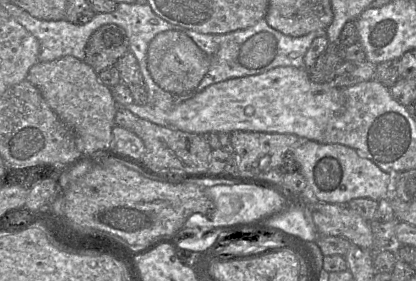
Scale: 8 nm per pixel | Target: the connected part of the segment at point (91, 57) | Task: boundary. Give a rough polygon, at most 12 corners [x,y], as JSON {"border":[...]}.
{"border":[[105,24],[89,38],[83,61],[98,74],[129,51],[123,28]]}

